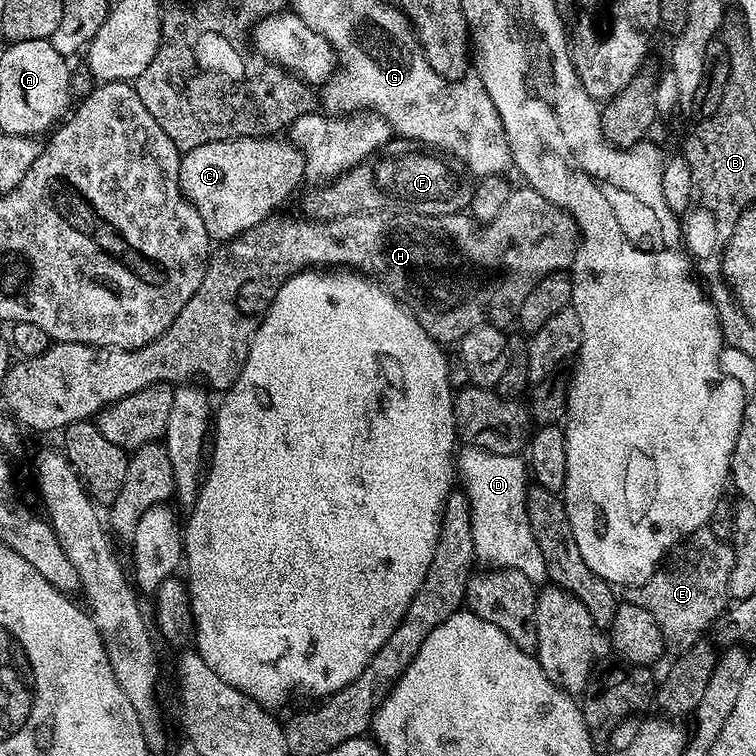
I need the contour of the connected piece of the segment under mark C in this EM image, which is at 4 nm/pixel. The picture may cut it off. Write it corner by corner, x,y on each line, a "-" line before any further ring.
249,138
247,140
219,140
218,142
206,141
202,146
194,146
187,149
181,155
180,158
180,191
184,194
184,199
189,204
194,205
197,210
200,211
200,217
202,222
206,226
209,237
216,242
227,242
233,240
234,237
240,236
246,230
250,230
254,226
258,226
264,220
267,220
269,216
273,215
277,211
276,208
296,187
299,186
303,180
306,180
306,169
304,166
304,155
300,152
300,149
295,144
289,142
284,138

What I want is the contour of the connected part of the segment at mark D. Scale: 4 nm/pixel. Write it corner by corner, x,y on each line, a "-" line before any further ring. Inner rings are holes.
464,446
459,449
455,462
459,483
464,483
462,491
468,497
468,507
472,510
476,556
492,563
489,564
492,566
516,568
526,574
533,584
543,585
544,575
549,575
550,569
544,562
544,555
526,514
524,503
528,497
530,480
526,475
525,461
520,456
503,456

